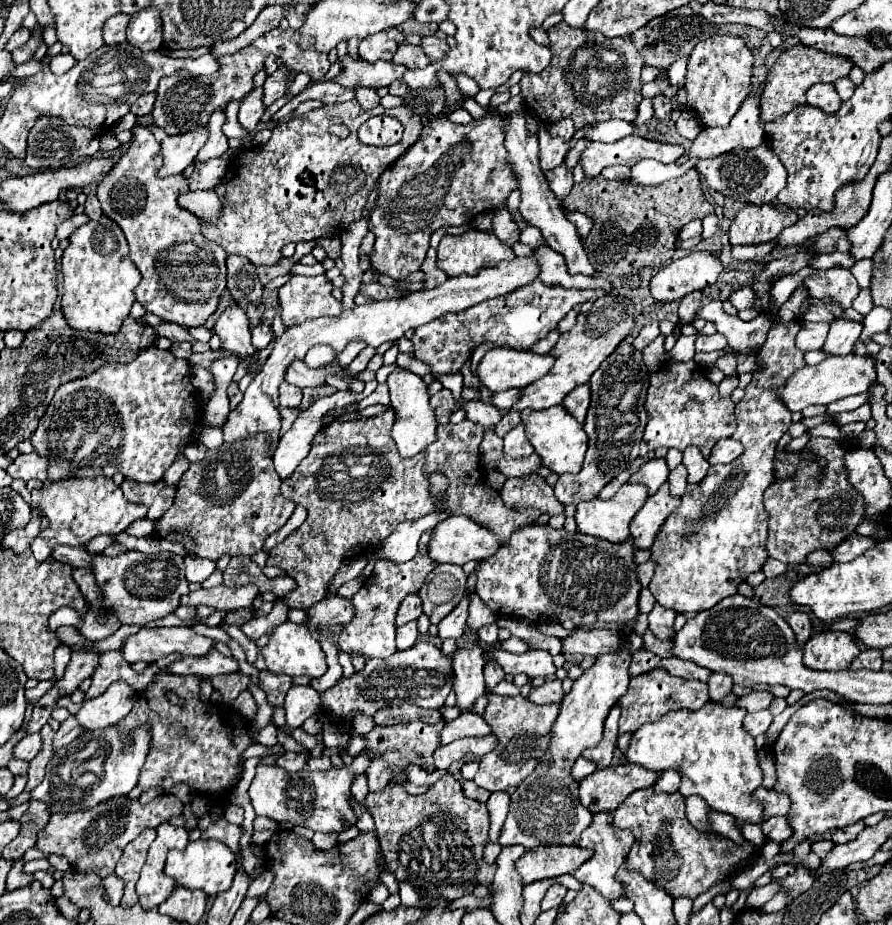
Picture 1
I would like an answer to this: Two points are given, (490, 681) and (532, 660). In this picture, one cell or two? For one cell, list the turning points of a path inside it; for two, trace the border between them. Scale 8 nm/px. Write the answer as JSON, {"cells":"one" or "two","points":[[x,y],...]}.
{"cells":"two","points":[[486,660],[495,660],[496,662],[499,662],[501,664],[501,667],[503,668],[503,671],[506,674]]}

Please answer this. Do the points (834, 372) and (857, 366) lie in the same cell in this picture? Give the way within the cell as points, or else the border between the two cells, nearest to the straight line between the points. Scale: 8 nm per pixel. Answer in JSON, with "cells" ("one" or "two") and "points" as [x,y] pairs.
{"cells":"one","points":[[845,372]]}

